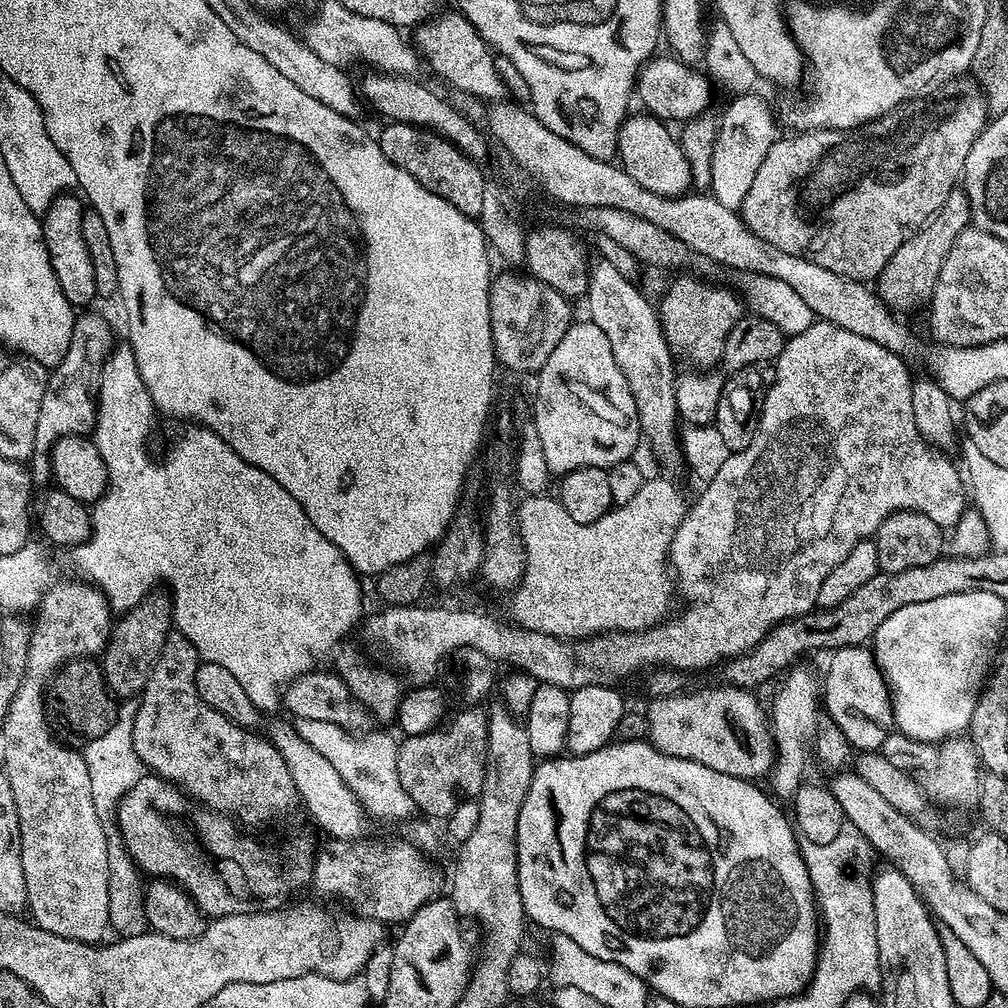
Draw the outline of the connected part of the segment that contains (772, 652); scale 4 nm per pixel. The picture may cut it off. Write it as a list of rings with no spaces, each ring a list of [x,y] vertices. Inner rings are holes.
[[[902,570],[902,574],[879,571],[874,578],[870,578],[870,582],[858,586],[858,590],[854,590],[846,602],[833,608],[808,610],[792,620],[777,624],[775,628],[769,629],[766,638],[762,638],[758,646],[723,665],[724,676],[728,679],[725,681],[734,688],[756,690],[759,684],[772,679],[775,681],[785,670],[791,669],[797,663],[796,656],[803,652],[812,652],[815,648],[835,650],[867,645],[876,635],[878,626],[882,626],[882,622],[886,622],[894,610],[902,610],[902,606],[916,604],[922,599],[921,593],[912,592],[912,579],[914,573],[910,570]]]

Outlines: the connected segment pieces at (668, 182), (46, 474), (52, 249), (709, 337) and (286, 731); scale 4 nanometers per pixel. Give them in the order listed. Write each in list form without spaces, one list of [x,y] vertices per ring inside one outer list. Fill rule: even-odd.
[[[651,114],[644,116],[632,116],[620,128],[620,158],[619,163],[624,168],[626,174],[634,178],[638,185],[644,186],[646,190],[653,191],[660,196],[677,197],[683,196],[693,185],[691,176],[691,166],[681,148],[681,141],[674,135],[667,123],[657,119]]]
[[[84,310],[74,322],[74,334],[66,358],[51,369],[44,384],[44,393],[38,406],[38,430],[34,430],[34,442],[30,449],[30,475],[33,485],[52,480],[52,447],[62,436],[88,436],[96,427],[96,410],[100,395],[100,373],[104,362],[114,347],[112,328],[104,316]]]
[[[61,194],[56,197],[42,215],[42,227],[50,266],[54,270],[54,278],[58,278],[58,286],[62,286],[62,294],[66,294],[72,305],[86,306],[90,300],[96,300],[98,295],[95,290],[94,265],[90,250],[87,249],[87,241],[82,234],[82,220],[86,208],[79,195],[72,195]]]
[[[683,275],[675,277],[676,288],[666,288],[660,304],[658,300],[662,334],[677,357],[685,356],[697,369],[712,370],[723,361],[726,338],[742,315],[742,300],[728,288]]]
[[[274,721],[266,731],[266,736],[286,762],[290,778],[294,778],[299,803],[308,807],[309,814],[316,819],[321,830],[329,832],[332,840],[361,839],[365,835],[366,813],[356,795],[342,782],[342,778],[338,778],[338,770],[334,770],[334,766],[330,766],[330,762],[326,762],[326,758],[322,758],[322,754],[310,746],[310,742],[303,740],[291,723]]]

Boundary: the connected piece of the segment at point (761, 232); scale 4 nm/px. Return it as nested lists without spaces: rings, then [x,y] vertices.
[[[983,96],[979,104],[974,104],[964,114],[954,116],[952,122],[942,124],[940,142],[928,142],[924,148],[926,162],[912,162],[900,180],[890,182],[878,190],[862,190],[862,180],[850,190],[850,180],[838,178],[832,168],[834,160],[842,156],[826,158],[818,154],[840,154],[830,150],[828,128],[804,130],[792,134],[789,140],[777,139],[770,146],[758,174],[754,176],[754,186],[742,202],[738,212],[745,226],[762,238],[763,242],[777,247],[788,254],[808,259],[818,266],[832,270],[834,274],[863,282],[875,281],[880,271],[890,262],[894,250],[913,236],[928,219],[946,202],[946,198],[957,187],[961,179],[966,154],[970,154],[972,144],[984,131],[988,116],[989,97]]]

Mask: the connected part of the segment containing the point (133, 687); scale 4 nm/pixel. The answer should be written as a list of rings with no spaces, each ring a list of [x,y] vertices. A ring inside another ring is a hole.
[[[160,591],[149,592],[140,603],[115,621],[112,637],[108,639],[102,653],[104,681],[107,682],[113,697],[136,698],[143,693],[150,670],[158,658],[158,650],[162,650],[166,638],[170,635],[170,629],[173,627],[172,602],[167,591]]]

